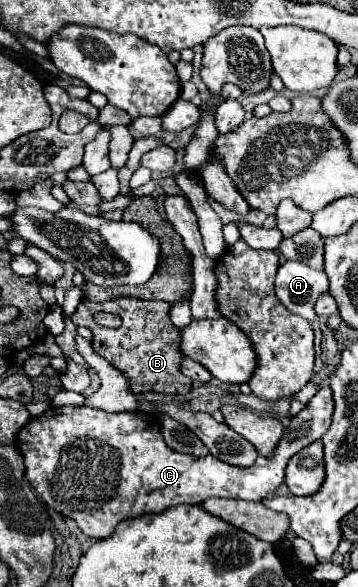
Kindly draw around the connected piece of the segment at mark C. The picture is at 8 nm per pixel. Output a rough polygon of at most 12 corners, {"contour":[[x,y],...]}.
{"contour":[[330,387],[238,469],[156,415],[50,407],[16,437],[46,505],[106,539],[210,497],[262,501],[318,441]]}

